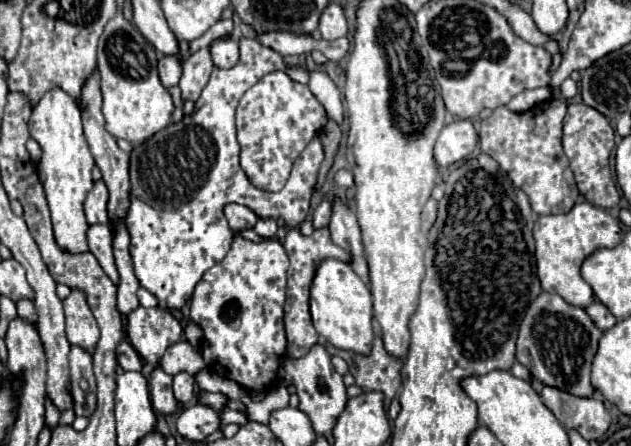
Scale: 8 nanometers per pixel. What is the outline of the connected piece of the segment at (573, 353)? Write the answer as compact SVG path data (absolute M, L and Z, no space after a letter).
M541 292L529 304L519 326L517 362L521 362L533 378L541 380L547 386L555 386L575 396L591 396L593 386L589 374L601 334L603 332L597 330L583 308L567 304L559 294Z

